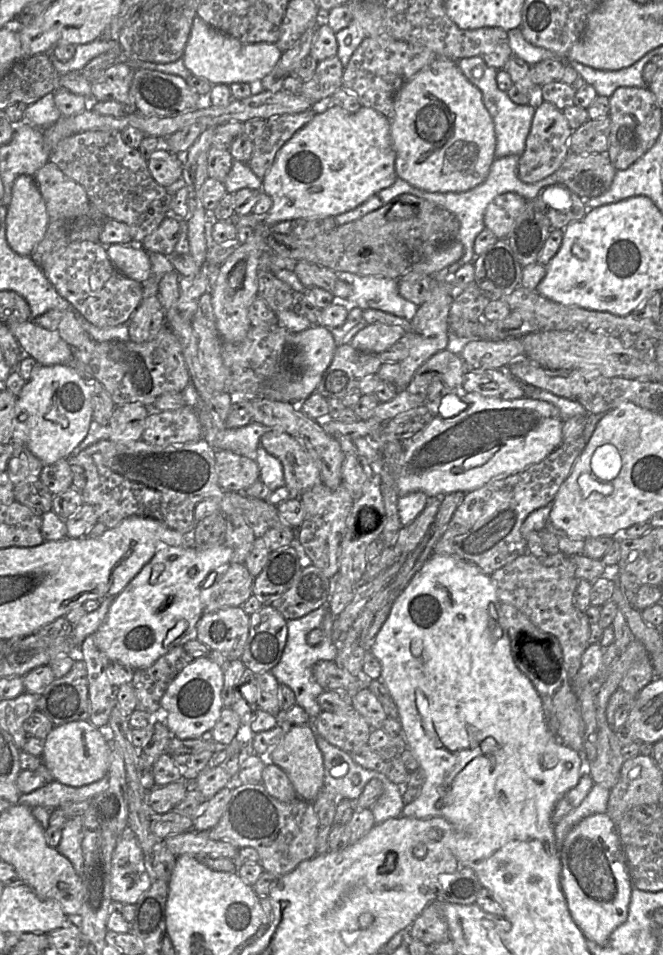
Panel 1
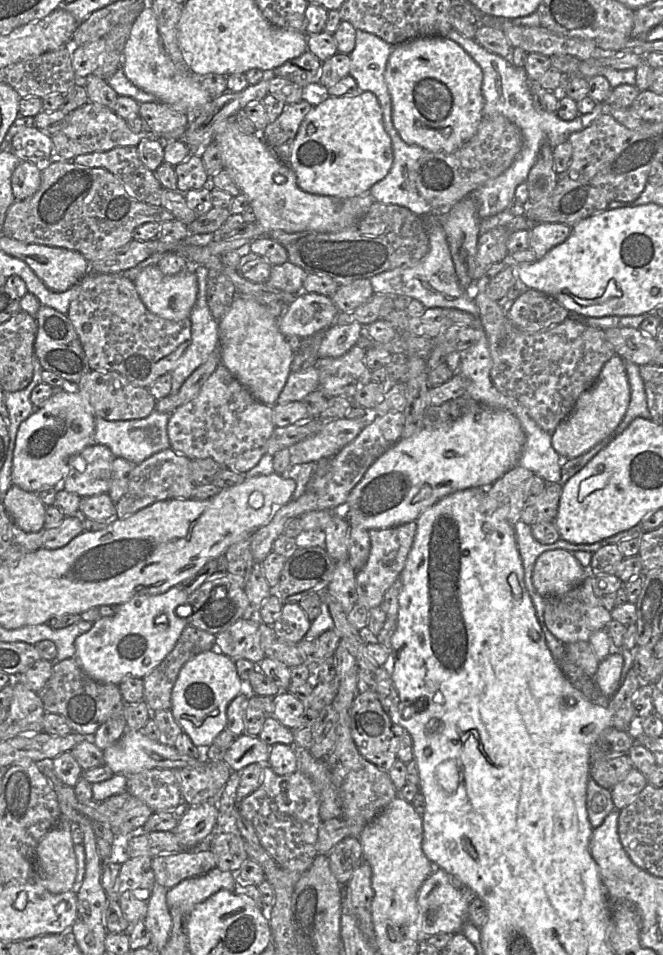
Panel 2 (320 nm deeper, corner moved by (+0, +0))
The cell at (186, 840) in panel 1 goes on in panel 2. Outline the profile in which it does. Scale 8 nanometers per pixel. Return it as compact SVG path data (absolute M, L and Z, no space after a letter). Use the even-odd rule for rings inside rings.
M190 850L162 854L151 859L155 881L170 889L181 881L198 877L216 867L214 854L209 850Z

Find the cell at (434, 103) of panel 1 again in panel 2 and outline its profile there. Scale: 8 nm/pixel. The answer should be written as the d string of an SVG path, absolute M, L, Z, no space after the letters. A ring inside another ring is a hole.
M421 37L394 46L385 82L392 99L393 124L407 144L452 153L475 136L484 118L482 69L447 37Z

